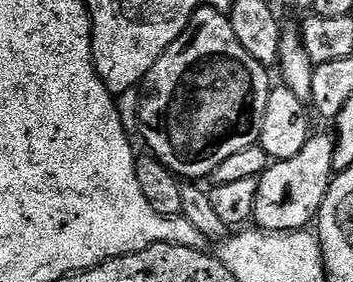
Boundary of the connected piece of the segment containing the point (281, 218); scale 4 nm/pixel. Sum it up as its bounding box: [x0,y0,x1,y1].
[252,133,336,232]

